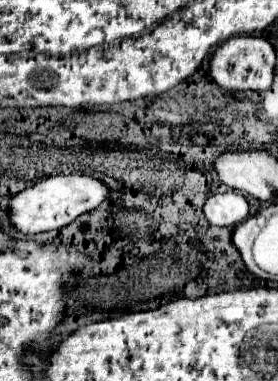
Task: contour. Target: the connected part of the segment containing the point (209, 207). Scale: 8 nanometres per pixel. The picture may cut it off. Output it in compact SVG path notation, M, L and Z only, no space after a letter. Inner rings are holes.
M227 190L223 194L211 194L207 198L207 202L203 204L203 214L209 220L209 224L213 224L213 226L235 226L235 224L243 222L249 216L249 204L247 204L243 194Z

